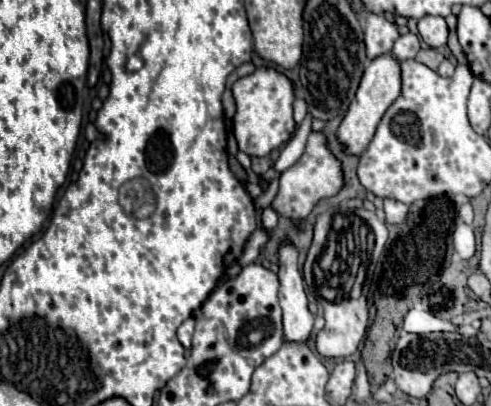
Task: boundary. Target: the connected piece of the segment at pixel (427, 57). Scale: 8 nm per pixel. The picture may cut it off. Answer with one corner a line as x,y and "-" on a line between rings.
420,49
414,59
416,59
418,63
424,63
426,67
432,67
434,71
436,71
438,65
444,61
444,57
442,57
436,49

